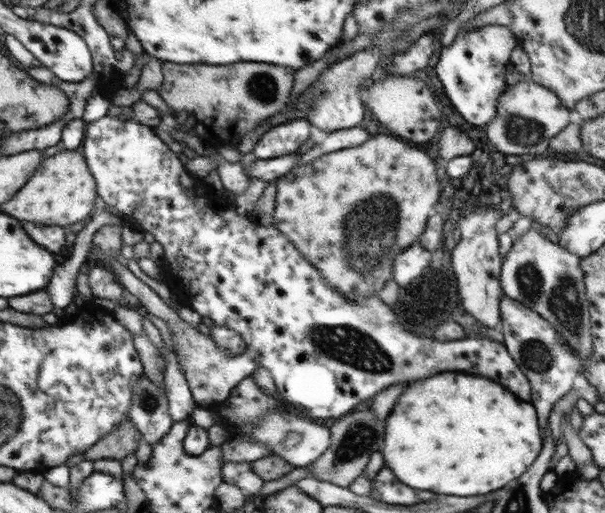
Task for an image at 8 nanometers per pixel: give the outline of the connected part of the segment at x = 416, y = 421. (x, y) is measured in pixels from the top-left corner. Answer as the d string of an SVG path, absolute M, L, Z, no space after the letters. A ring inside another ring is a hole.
M439 373L409 385L399 397L399 403L387 417L385 445L381 455L385 465L413 489L457 497L485 495L523 475L539 456L541 431L537 414L531 403L517 399L512 390L507 391L504 385L495 381L465 373Z

